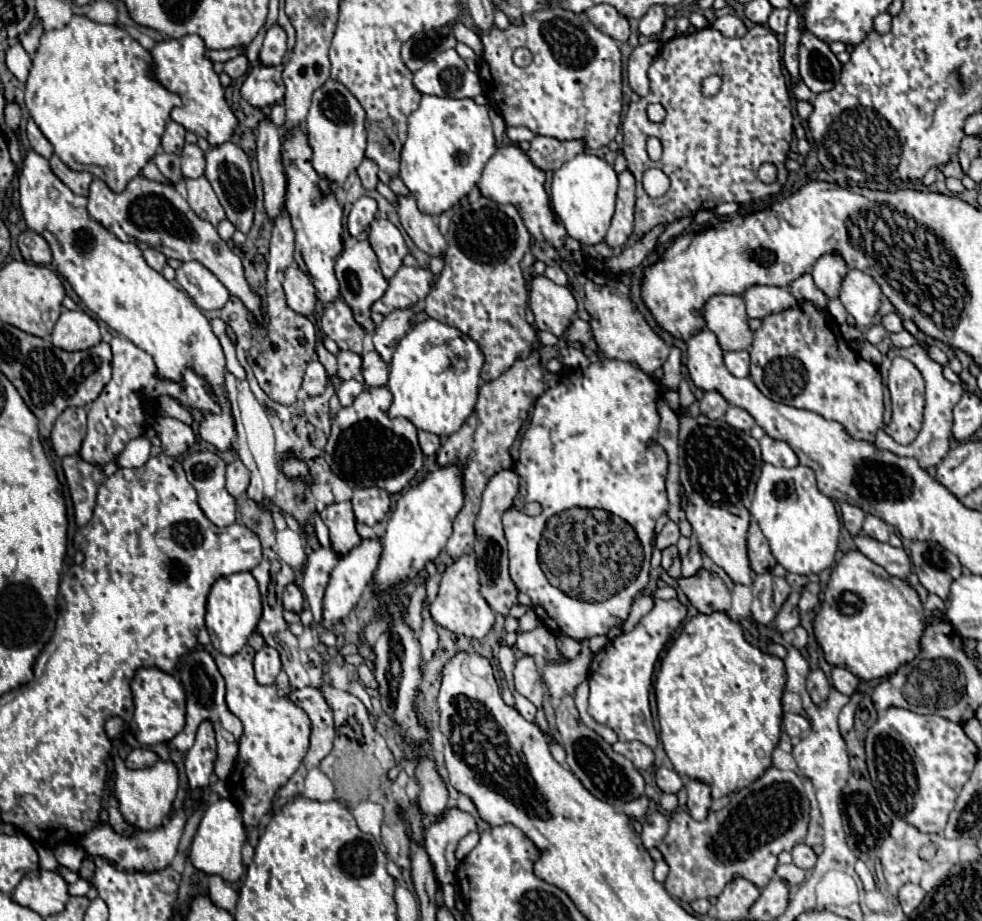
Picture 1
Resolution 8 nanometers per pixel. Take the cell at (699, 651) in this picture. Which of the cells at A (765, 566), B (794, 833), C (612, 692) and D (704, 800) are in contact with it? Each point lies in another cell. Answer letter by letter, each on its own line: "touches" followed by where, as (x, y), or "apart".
A: apart
B: touches (751, 782)
C: touches (656, 666)
D: touches (704, 782)

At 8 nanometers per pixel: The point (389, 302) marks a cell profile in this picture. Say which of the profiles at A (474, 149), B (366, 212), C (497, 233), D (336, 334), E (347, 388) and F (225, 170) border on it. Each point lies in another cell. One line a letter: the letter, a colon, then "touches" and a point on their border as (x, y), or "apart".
A: apart
B: apart
C: touches (429, 290)
D: apart
E: apart
F: apart

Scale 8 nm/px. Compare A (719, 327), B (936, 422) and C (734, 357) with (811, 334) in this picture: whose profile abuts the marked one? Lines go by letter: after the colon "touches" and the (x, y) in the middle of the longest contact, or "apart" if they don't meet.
A: touches (752, 341)
B: touches (876, 433)
C: touches (749, 362)

